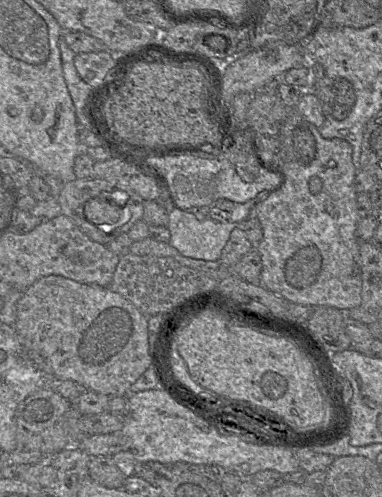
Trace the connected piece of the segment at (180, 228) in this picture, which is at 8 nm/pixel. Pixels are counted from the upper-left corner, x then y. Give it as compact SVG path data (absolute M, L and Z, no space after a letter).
M175 207L169 213L169 244L185 257L206 261L220 259L235 222L219 222L206 214L194 214Z

